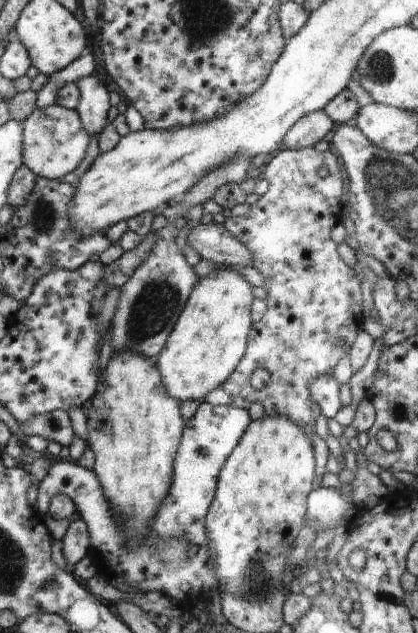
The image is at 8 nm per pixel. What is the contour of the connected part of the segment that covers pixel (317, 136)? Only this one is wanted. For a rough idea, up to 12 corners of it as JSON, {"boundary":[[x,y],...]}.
{"boundary":[[323,110],[304,115],[282,147],[314,147],[335,124]]}

